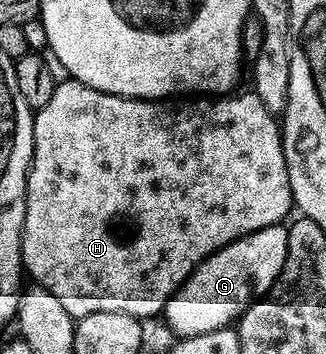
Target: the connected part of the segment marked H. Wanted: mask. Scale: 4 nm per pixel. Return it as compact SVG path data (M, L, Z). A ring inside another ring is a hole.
M69 80L57 82L54 96L50 96L46 108L35 111L20 261L27 277L29 274L35 285L46 288L50 296L57 298L73 320L94 316L94 312L122 312L141 320L152 318L155 314L157 317L186 279L196 271L198 264L205 262L215 250L221 250L226 244L250 232L281 225L285 221L284 217L293 213L294 203L281 125L277 117L268 111L266 104L258 100L255 92L240 93L231 96L188 96L183 100L145 100L98 92L86 84Z

